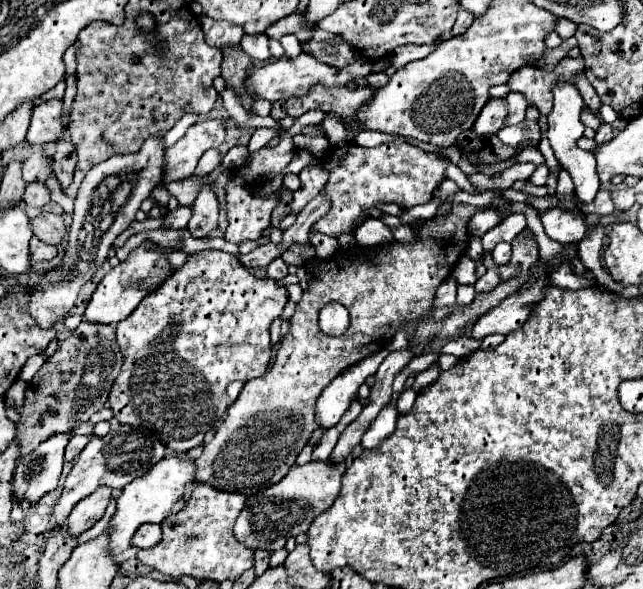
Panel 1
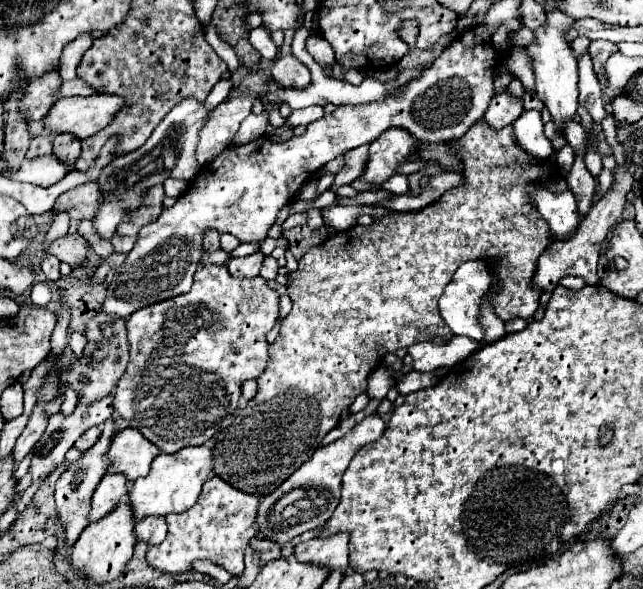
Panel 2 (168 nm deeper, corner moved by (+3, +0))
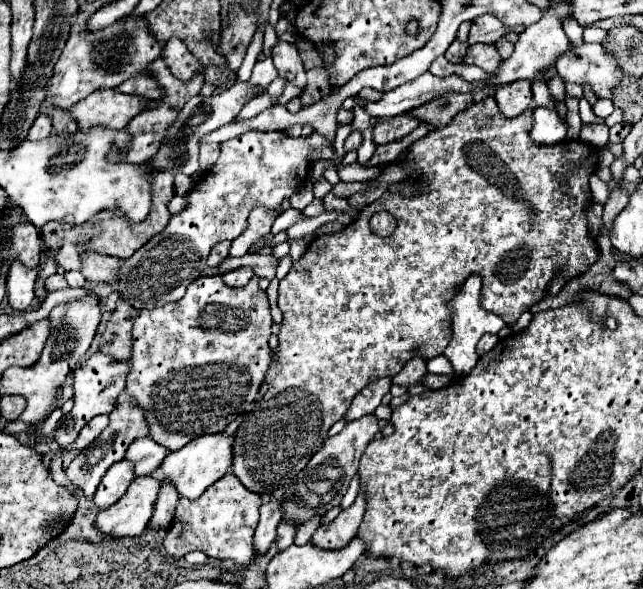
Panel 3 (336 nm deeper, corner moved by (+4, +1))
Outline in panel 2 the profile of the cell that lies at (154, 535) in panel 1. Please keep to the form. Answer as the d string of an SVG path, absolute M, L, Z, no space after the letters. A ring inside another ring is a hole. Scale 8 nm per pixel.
M146 516L136 524L138 540L148 544L160 544L166 538L166 518L164 516Z

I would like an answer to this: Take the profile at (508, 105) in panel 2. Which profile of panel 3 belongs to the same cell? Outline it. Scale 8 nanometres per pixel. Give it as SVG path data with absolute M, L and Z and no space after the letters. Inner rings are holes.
M513 81L509 85L501 85L495 89L495 101L499 111L507 117L513 119L521 115L527 107L533 105L533 95L531 95L531 83L527 81Z

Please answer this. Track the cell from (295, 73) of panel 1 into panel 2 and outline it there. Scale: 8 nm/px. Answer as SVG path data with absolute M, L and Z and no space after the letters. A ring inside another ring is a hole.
M238 92L228 102L218 104L200 132L200 144L196 152L200 166L210 164L210 160L214 160L224 148L228 148L240 128L240 122L250 114L254 100L256 98L250 92Z

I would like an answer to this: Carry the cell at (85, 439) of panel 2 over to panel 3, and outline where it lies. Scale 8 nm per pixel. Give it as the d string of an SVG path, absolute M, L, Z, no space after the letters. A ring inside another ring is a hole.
M101 415L101 417L91 419L91 421L81 429L81 433L79 433L77 441L75 441L75 449L77 449L77 451L85 449L85 447L107 427L107 423L109 423L109 415Z

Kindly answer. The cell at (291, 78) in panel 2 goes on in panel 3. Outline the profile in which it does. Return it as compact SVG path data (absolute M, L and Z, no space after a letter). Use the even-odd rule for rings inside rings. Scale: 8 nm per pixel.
M279 41L273 49L271 49L271 55L273 55L273 63L275 63L275 69L279 71L279 75L283 79L287 79L289 83L297 85L297 87L305 87L307 85L307 77L305 77L305 67L303 67L303 61L299 57L299 51L293 43L283 43Z

